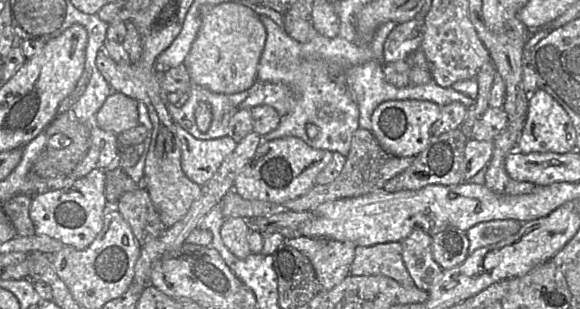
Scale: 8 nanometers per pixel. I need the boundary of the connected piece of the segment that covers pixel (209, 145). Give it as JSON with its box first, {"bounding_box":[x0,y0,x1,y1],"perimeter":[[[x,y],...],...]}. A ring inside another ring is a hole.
{"bounding_box":[174,121,238,186],"perimeter":[[[175,121],[174,128],[181,144],[181,168],[191,181],[200,186],[212,178],[238,143],[230,136],[197,139]]]}

